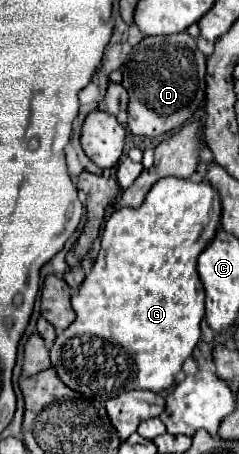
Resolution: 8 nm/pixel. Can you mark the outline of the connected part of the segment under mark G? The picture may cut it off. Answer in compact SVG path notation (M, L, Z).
M168 177L160 179L150 189L138 209L122 207L112 213L104 227L98 257L70 299L76 321L58 333L50 349L52 367L66 387L88 399L108 401L112 395L134 389L162 393L174 383L182 363L192 355L192 349L200 341L204 287L196 273L196 259L216 233L220 209L220 197L210 183Z

